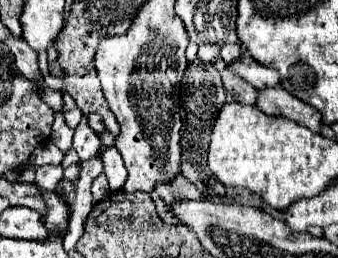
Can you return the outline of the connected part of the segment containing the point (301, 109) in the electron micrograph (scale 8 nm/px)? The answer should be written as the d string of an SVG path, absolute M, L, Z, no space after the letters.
M281 85L259 91L255 107L267 115L287 117L315 133L321 129L321 113L315 107L299 101L295 95L287 93L287 89L283 89Z

